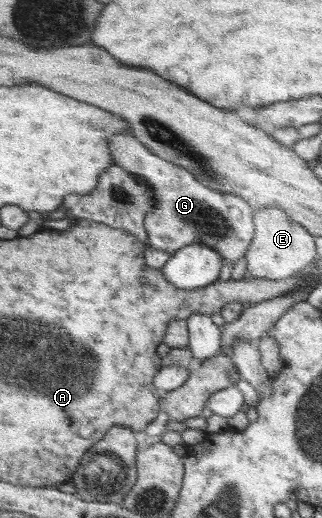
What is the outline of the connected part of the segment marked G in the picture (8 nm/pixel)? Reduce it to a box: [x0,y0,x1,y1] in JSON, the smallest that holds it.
[109,133,255,264]

